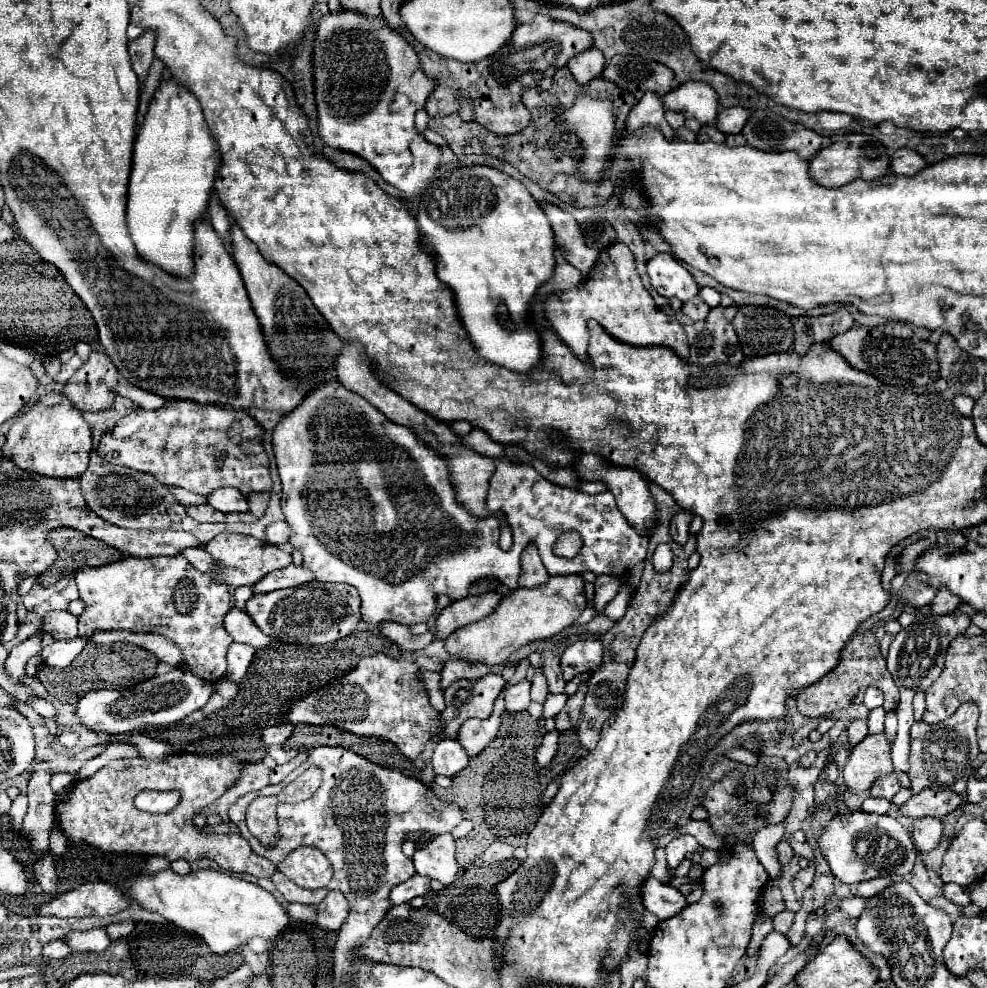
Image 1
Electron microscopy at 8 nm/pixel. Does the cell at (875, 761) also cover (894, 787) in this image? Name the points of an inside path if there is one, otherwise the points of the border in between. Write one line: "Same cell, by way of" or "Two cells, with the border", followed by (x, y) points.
Two cells, with the border (869, 791), (871, 789), (871, 786), (874, 785), (874, 783), (878, 781), (880, 777), (885, 777), (886, 775), (895, 772)

